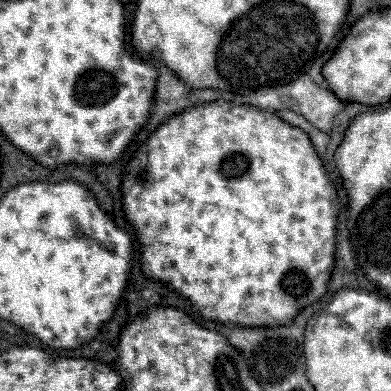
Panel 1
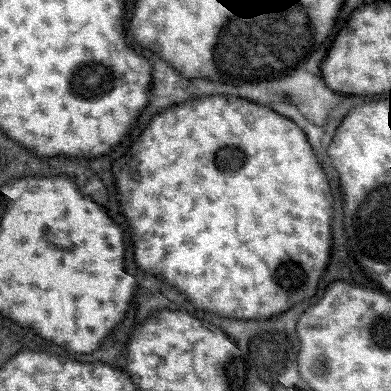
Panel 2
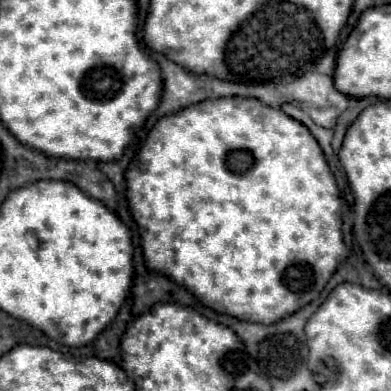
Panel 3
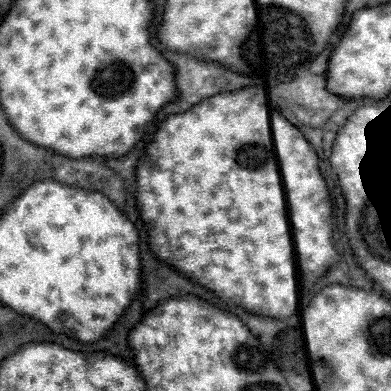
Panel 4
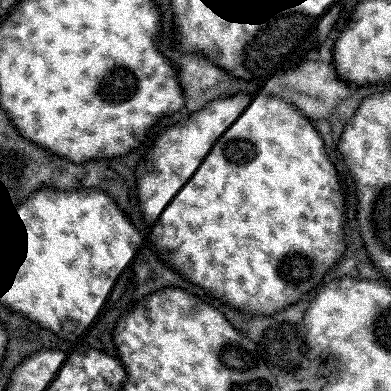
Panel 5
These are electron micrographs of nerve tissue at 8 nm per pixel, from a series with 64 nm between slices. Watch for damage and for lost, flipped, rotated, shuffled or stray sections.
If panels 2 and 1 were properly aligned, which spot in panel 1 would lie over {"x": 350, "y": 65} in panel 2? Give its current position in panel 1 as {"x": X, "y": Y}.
{"x": 357, "y": 70}

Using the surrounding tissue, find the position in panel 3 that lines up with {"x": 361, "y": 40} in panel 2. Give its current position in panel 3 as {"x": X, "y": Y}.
{"x": 368, "y": 45}

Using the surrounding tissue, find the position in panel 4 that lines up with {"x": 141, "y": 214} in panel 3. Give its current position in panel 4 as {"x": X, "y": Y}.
{"x": 146, "y": 213}

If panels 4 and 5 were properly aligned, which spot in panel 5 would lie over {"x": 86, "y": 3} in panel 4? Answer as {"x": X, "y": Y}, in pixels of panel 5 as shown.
{"x": 83, "y": 9}

